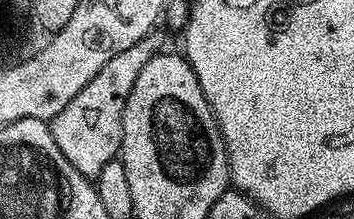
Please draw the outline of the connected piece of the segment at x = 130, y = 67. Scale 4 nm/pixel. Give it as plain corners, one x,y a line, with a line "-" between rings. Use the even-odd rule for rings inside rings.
146,40
119,52
104,68
85,85
73,99
51,120
51,131
58,155
69,161
73,170
83,177
96,180
108,162
118,157
121,149
121,113
125,101
140,72
153,58
155,48

